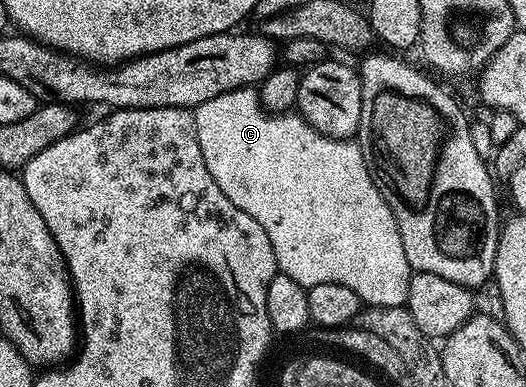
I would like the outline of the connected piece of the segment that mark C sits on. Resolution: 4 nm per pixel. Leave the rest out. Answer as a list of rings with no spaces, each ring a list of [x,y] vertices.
[[[240,87],[234,91],[227,93],[219,93],[219,97],[211,97],[211,101],[203,101],[203,105],[192,108],[193,120],[195,121],[195,133],[199,137],[199,149],[203,149],[203,161],[207,161],[207,173],[211,173],[211,177],[215,177],[215,185],[219,185],[219,189],[223,189],[223,193],[227,193],[227,201],[231,201],[231,205],[235,205],[239,209],[243,209],[243,213],[247,213],[247,217],[255,217],[255,221],[259,221],[259,225],[263,225],[263,233],[267,233],[267,241],[271,241],[271,249],[275,249],[275,261],[277,262],[278,272],[287,277],[291,277],[291,281],[295,281],[303,288],[311,288],[315,285],[347,285],[347,289],[351,289],[360,297],[362,304],[370,307],[403,307],[407,301],[407,289],[409,288],[409,262],[407,261],[407,253],[403,253],[403,237],[399,237],[399,225],[397,218],[391,213],[391,209],[387,205],[387,201],[379,193],[379,189],[375,185],[375,181],[371,177],[371,173],[367,169],[367,161],[363,161],[363,153],[361,147],[353,139],[332,139],[323,133],[315,130],[309,122],[307,122],[299,113],[270,113],[265,110],[261,104],[261,96],[253,87]]]

